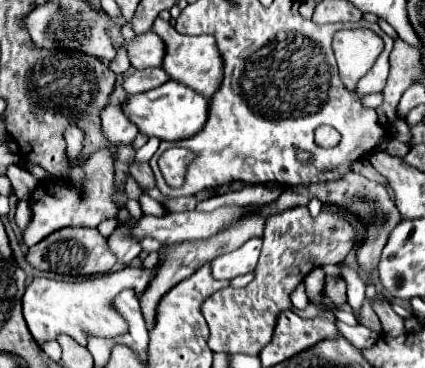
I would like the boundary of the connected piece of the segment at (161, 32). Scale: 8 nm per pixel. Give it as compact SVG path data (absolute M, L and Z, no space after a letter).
M157 18L153 22L151 30L165 42L163 70L167 72L169 80L175 80L183 86L189 86L197 94L209 98L217 90L221 76L223 76L223 60L217 52L217 44L215 44L213 36L183 36L183 34L177 34L177 30L161 18Z

